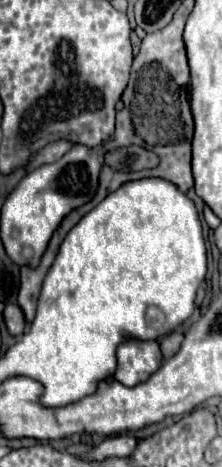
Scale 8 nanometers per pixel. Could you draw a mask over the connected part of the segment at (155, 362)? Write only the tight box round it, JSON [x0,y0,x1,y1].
[113,340,163,388]

